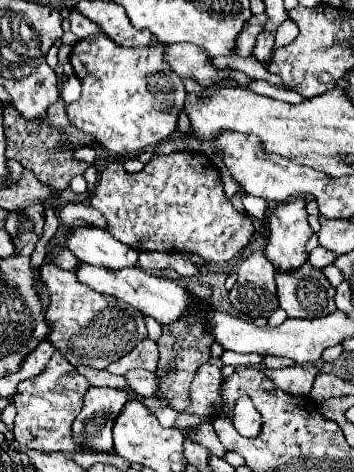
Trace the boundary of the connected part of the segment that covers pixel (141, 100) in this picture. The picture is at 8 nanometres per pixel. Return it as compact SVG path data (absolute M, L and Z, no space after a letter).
M94 34L78 40L72 46L70 64L74 68L74 74L82 82L82 96L78 102L68 106L70 124L86 134L96 136L96 140L114 154L132 154L154 148L156 144L166 141L174 132L178 132L178 118L184 108L186 88L184 80L166 64L164 52L166 46L160 42L124 48L114 44L104 34Z

